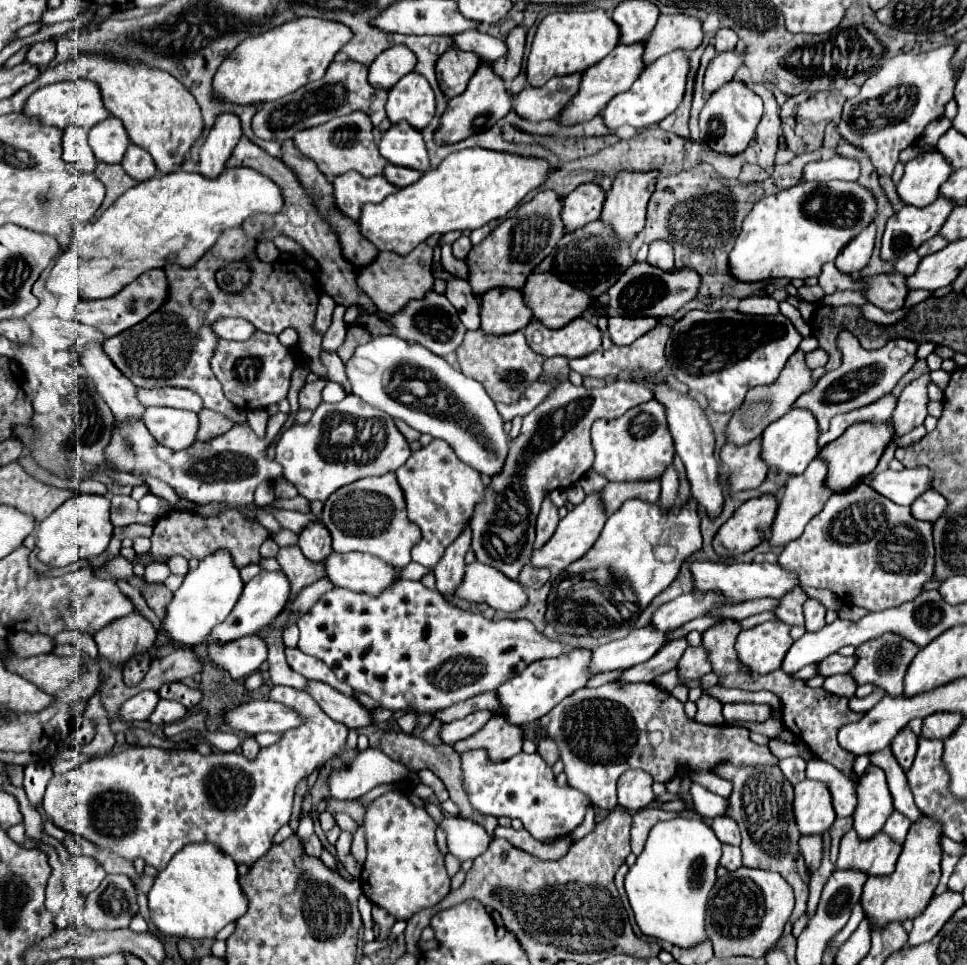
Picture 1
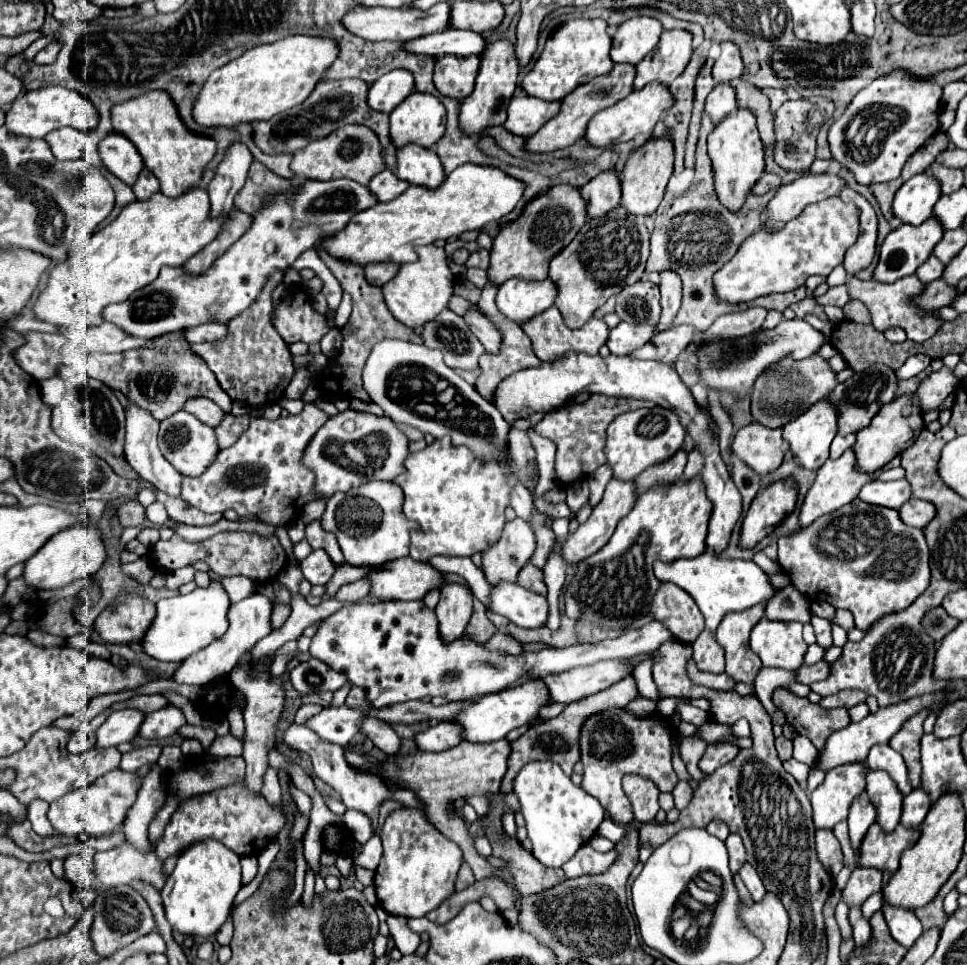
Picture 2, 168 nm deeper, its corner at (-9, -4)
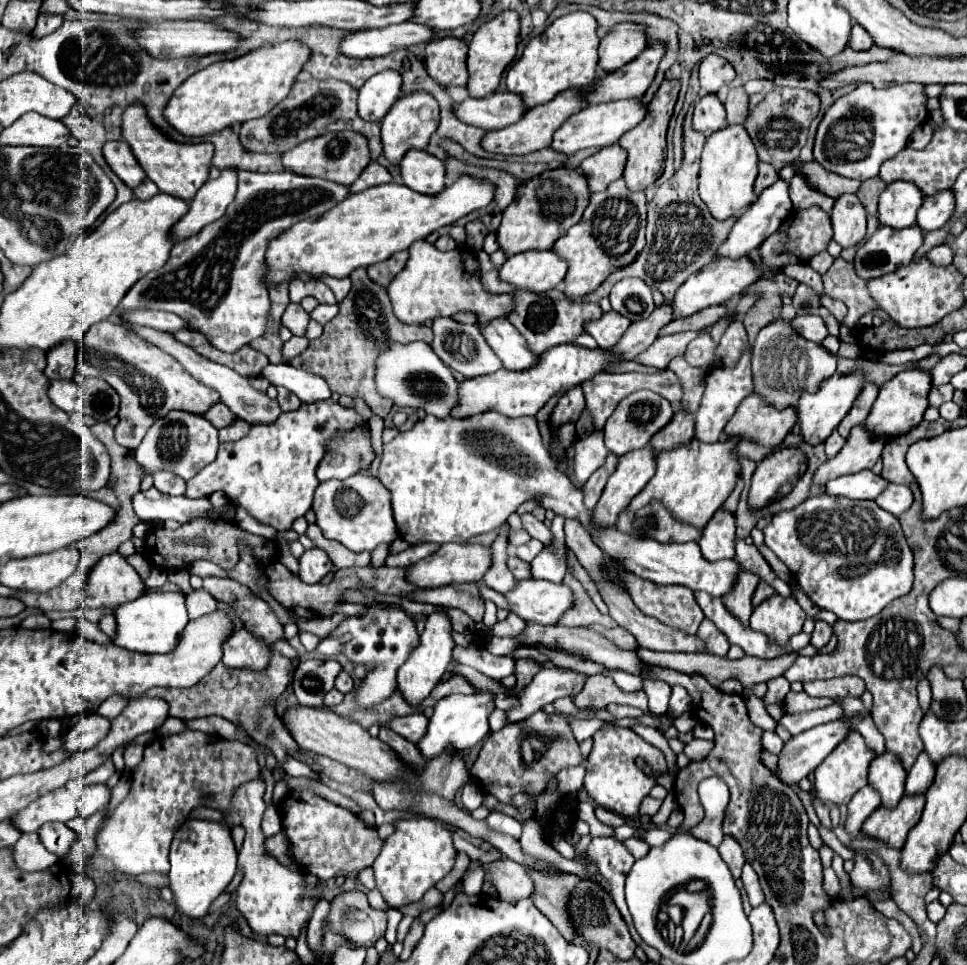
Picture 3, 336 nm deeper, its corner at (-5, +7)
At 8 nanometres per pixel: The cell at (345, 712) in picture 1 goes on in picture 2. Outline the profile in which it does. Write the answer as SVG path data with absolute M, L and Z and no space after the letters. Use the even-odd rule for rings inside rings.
M366 718L360 732L366 734L374 742L374 746L380 748L384 754L392 756L392 754L398 754L402 748L402 740L398 738L398 734L378 718Z

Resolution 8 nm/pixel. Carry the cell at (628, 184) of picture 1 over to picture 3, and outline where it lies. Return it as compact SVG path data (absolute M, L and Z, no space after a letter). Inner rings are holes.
M664 81L660 89L656 91L654 99L648 103L648 113L640 125L636 125L632 131L624 133L620 137L620 147L626 149L628 161L624 167L624 181L630 191L644 191L648 185L652 185L660 175L664 167L664 157L666 155L666 131L668 123L672 119L672 111L678 99L678 83L668 83Z

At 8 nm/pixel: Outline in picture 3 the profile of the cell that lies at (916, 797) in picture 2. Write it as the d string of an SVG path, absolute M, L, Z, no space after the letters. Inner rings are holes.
M920 753L906 777L906 795L926 793L926 789L934 781L934 771L936 771L936 765L932 765L932 761L928 761L926 753Z

